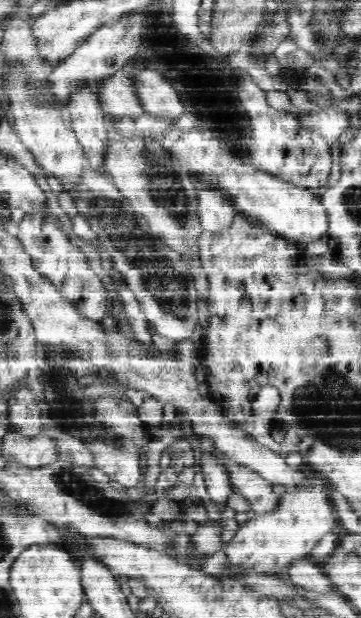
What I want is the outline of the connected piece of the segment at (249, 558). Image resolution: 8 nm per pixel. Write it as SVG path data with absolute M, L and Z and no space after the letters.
M323 479L315 480L313 486L308 489L292 490L282 498L280 509L274 514L256 515L237 530L236 535L225 545L225 561L216 577L218 580L242 585L242 582L246 581L246 574L286 574L296 562L308 558L314 548L314 542L318 542L324 534L333 532L337 522L338 518Z

